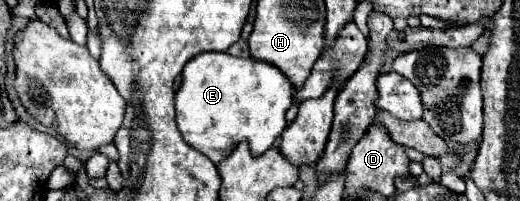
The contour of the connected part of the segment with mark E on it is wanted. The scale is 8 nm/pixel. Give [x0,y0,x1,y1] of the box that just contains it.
[175,52,295,164]

